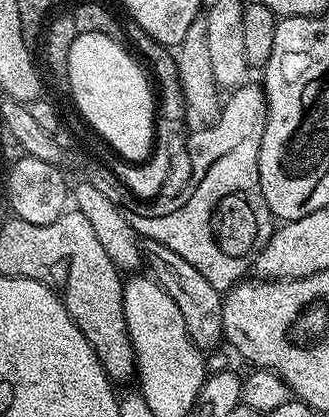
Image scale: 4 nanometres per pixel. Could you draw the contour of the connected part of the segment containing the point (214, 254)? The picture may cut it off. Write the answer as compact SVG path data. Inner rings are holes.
M244 84L234 87L222 103L219 118L212 126L195 128L187 138L187 154L191 157L191 175L180 194L172 198L160 197L158 200L128 200L122 203L121 209L125 220L147 242L165 244L181 256L186 263L197 268L213 288L226 292L232 286L244 281L255 265L255 258L269 244L275 235L277 219L272 214L269 204L265 204L259 187L259 157L261 140L265 136L267 123L267 96L262 85Z

